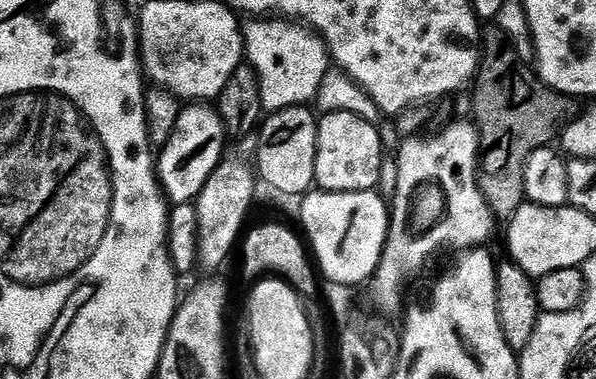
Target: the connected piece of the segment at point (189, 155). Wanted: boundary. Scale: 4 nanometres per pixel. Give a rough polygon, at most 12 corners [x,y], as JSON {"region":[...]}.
{"region":[[207,103],[180,108],[158,150],[166,200],[194,202],[224,160],[225,126]]}

